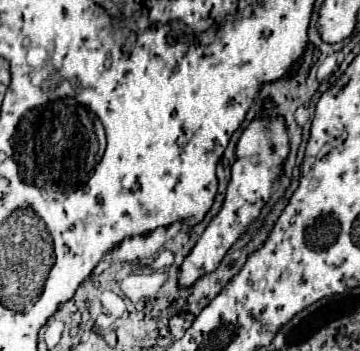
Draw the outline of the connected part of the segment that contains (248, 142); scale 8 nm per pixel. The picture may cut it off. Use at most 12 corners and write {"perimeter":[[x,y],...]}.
{"perimeter":[[282,118],[238,140],[220,212],[184,258],[178,286],[216,270],[268,202],[288,156]]}

